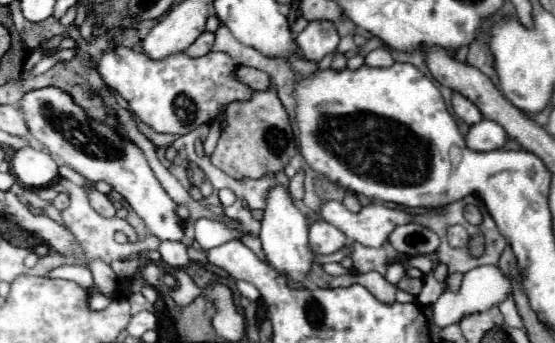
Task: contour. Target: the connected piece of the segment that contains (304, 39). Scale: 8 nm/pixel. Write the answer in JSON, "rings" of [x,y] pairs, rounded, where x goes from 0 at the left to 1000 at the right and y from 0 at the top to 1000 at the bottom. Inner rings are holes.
{"rings":[[[559,61],[533,108],[537,137],[555,178],[577,178],[584,160],[602,155],[609,137],[609,90],[598,61]]]}

